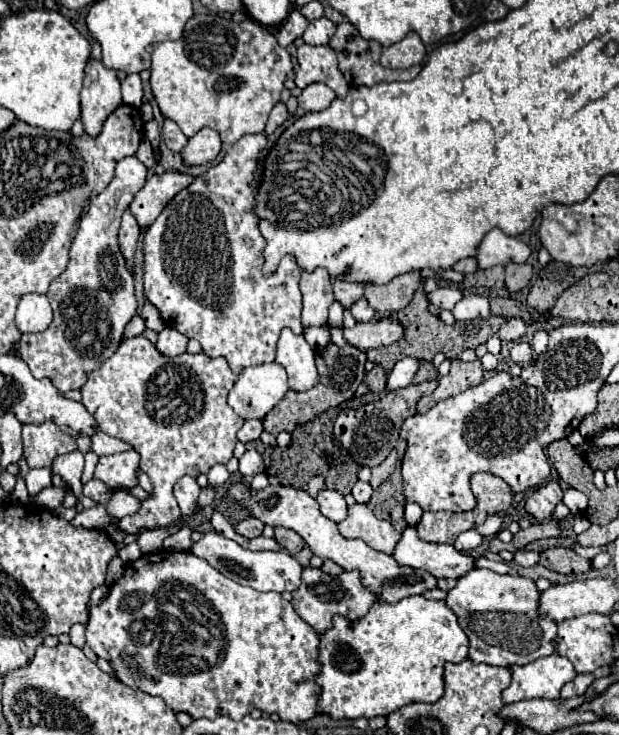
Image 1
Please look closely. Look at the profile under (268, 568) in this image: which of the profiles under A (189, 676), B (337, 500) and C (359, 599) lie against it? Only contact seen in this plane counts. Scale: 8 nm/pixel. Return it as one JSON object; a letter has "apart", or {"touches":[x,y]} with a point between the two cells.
{"A":{"touches":[231,578]},"B":"apart","C":{"touches":[300,582]}}

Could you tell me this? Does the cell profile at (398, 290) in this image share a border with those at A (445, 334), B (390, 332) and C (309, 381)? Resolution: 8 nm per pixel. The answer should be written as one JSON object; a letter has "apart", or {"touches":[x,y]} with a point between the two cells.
{"A":{"touches":[409,302]},"B":{"touches":[385,315]},"C":"apart"}

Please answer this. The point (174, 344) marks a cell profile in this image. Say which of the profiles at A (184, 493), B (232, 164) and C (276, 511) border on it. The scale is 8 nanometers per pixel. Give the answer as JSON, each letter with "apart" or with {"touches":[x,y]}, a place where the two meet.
{"A":"apart","B":{"touches":[178,331]},"C":"apart"}

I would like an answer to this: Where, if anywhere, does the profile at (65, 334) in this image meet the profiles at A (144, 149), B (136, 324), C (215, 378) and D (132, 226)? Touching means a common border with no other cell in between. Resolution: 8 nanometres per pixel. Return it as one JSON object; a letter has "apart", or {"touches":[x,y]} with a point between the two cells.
{"A":{"touches":[142,162]},"B":{"touches":[127,325]},"C":{"touches":[101,363]},"D":{"touches":[119,241]}}

